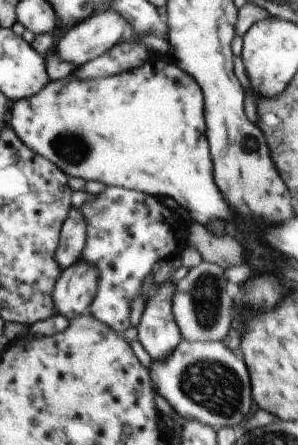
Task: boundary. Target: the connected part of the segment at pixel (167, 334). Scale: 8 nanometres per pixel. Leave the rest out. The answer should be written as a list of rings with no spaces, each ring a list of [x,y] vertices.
[[[175,282],[159,285],[145,302],[137,339],[154,361],[164,360],[183,339],[172,312]]]

